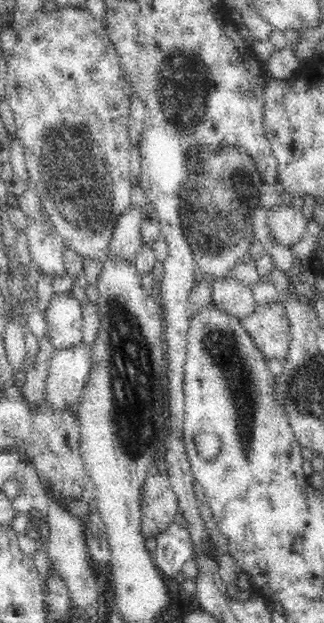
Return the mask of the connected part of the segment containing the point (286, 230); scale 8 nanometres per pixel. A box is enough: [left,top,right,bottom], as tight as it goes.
[266,206,308,247]

